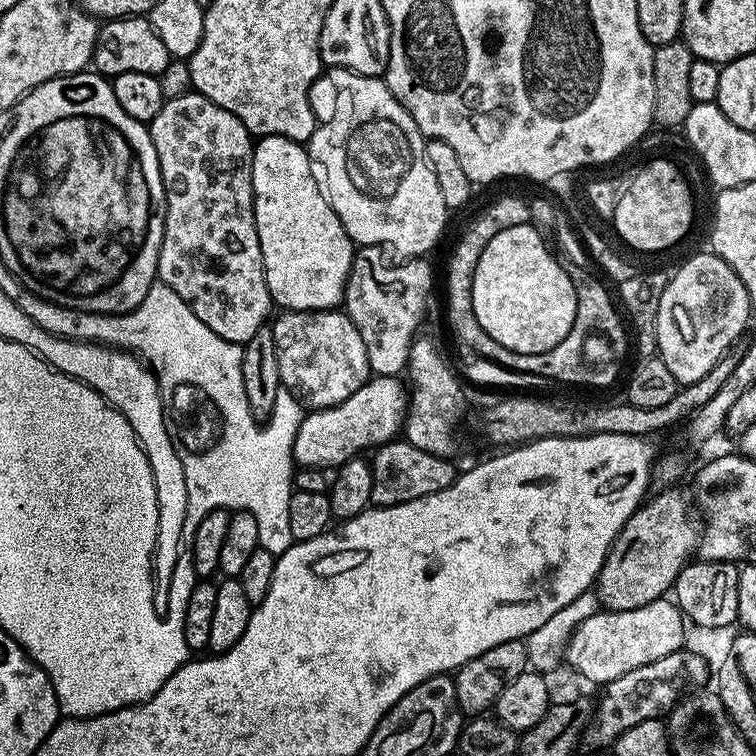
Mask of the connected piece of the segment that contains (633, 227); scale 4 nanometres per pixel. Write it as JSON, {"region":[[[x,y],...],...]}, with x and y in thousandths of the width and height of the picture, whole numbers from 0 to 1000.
{"region":[[[889,209],[865,210],[870,212],[860,213],[836,239],[829,239],[807,292],[808,300],[815,300],[816,310],[833,327],[843,328],[847,333],[878,333],[882,328],[892,327],[909,310],[910,300],[915,296],[915,280],[918,280],[915,253],[896,213]]]}

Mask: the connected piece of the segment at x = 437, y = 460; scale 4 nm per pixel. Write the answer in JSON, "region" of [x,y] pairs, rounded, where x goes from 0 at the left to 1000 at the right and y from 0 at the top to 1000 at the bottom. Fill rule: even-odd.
{"region":[[[533,579],[503,589],[491,599],[489,612],[495,632],[492,667],[500,672],[526,669],[548,659],[563,659],[563,653],[579,653],[579,648],[594,646],[606,628],[606,619],[598,615],[594,604],[563,601],[563,595],[553,595],[553,590]]]}

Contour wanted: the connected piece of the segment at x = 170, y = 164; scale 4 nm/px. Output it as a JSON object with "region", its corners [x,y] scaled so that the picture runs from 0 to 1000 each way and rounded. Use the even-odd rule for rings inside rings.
{"region":[[[258,119],[249,120],[243,127],[218,132],[214,146],[209,146],[206,155],[198,160],[198,173],[204,198],[209,198],[209,220],[214,225],[214,241],[220,251],[220,299],[217,300],[217,319],[214,331],[209,336],[209,357],[206,358],[210,374],[225,378],[288,447],[299,447],[299,452],[310,452],[321,458],[341,442],[341,437],[356,427],[357,417],[354,411],[361,411],[360,390],[352,378],[349,366],[349,353],[347,352],[347,325],[341,320],[341,304],[339,303],[339,290],[336,288],[336,259],[333,257],[333,197],[336,194],[336,181],[325,172],[325,167],[304,146],[294,146],[278,130],[265,126]]]}

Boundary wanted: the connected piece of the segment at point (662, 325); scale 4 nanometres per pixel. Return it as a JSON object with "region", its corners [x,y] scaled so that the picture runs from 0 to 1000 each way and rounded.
{"region":[[[940,331],[915,339],[899,356],[885,364],[881,384],[876,384],[876,399],[870,399],[870,421],[868,422],[868,463],[870,474],[881,479],[886,495],[892,495],[896,509],[903,511],[923,505],[923,500],[934,500],[939,489],[964,464],[963,460],[984,439],[989,422],[997,418],[992,405],[992,389],[987,389],[987,378],[981,368],[963,351],[954,339]]]}

